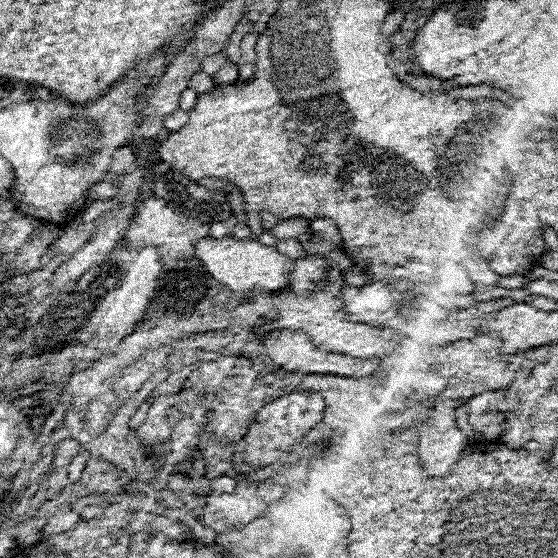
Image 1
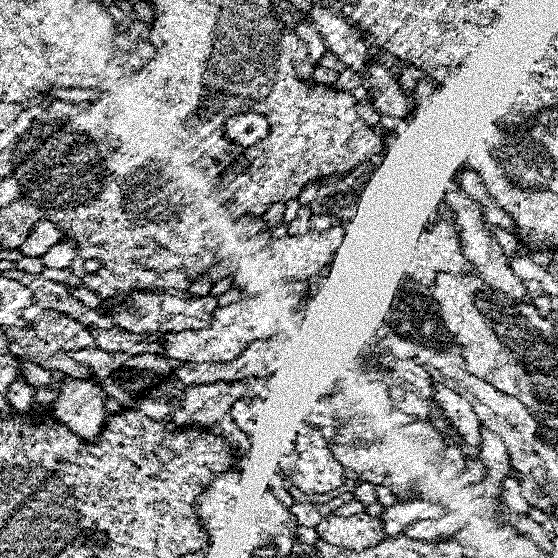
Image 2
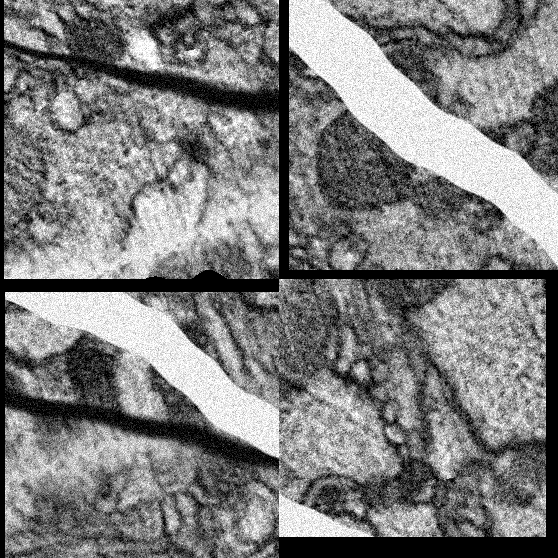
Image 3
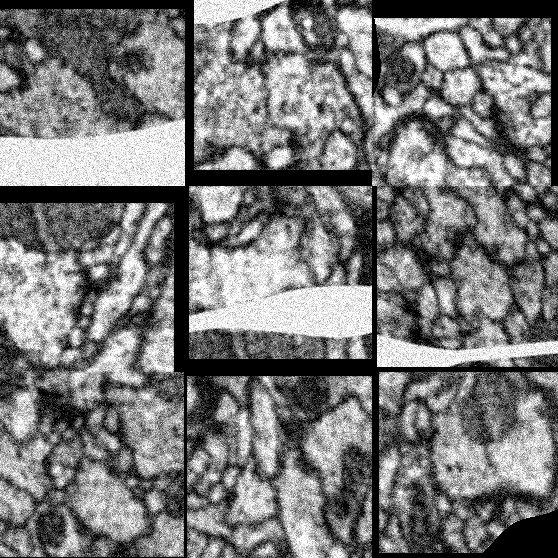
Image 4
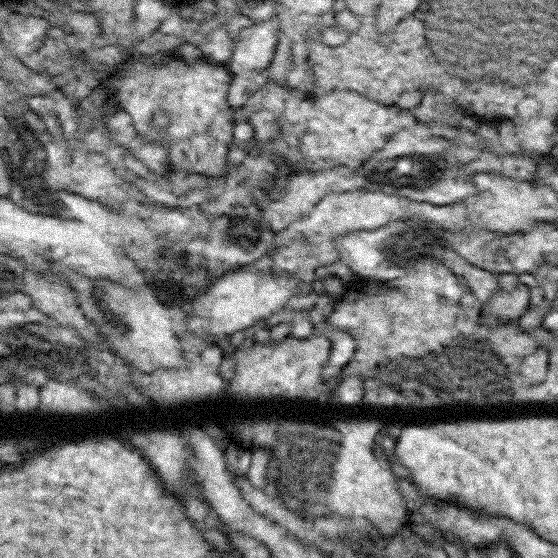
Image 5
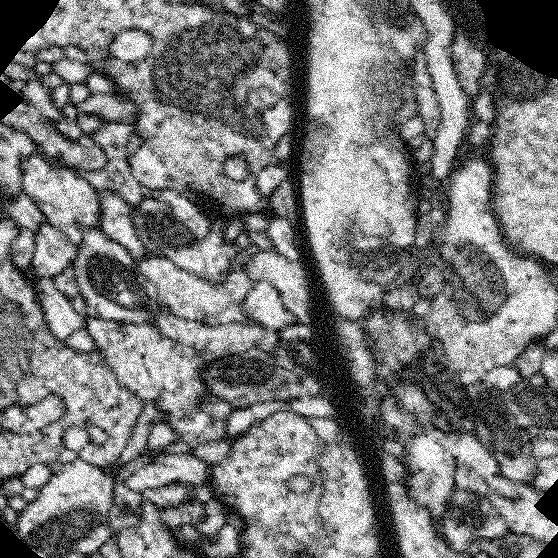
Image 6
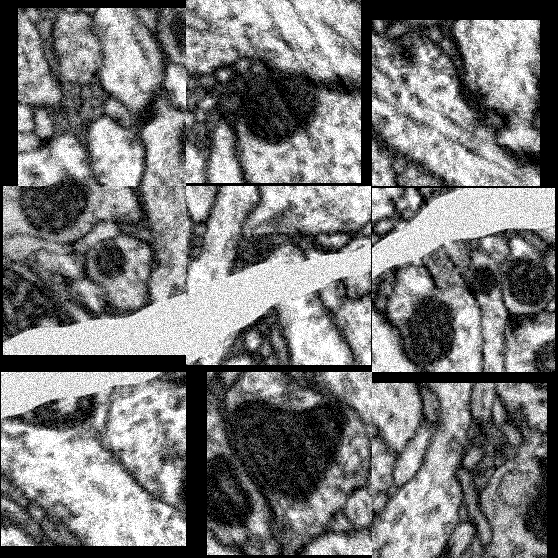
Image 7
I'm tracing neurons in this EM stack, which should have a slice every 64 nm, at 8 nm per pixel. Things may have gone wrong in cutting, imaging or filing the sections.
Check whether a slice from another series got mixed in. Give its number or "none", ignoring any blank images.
7

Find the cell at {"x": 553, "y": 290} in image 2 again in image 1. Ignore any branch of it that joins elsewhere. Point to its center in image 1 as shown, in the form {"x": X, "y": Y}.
{"x": 76, "y": 238}

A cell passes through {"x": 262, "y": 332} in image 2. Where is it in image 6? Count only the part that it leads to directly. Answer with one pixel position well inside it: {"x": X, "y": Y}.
{"x": 183, "y": 294}

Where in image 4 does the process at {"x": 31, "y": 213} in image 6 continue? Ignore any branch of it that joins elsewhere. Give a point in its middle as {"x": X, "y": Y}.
{"x": 444, "y": 289}

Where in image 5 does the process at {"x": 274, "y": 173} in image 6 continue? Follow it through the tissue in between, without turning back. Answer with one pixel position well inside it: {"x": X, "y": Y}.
{"x": 342, "y": 346}

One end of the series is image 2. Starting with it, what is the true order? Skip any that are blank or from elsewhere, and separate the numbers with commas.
2, 1, 3, 4, 5, 6

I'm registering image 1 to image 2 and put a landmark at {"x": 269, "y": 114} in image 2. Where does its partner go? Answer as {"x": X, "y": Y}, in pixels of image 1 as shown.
{"x": 281, "y": 117}

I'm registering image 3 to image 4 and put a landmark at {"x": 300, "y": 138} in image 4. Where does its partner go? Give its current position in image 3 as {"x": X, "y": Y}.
{"x": 187, "y": 139}

